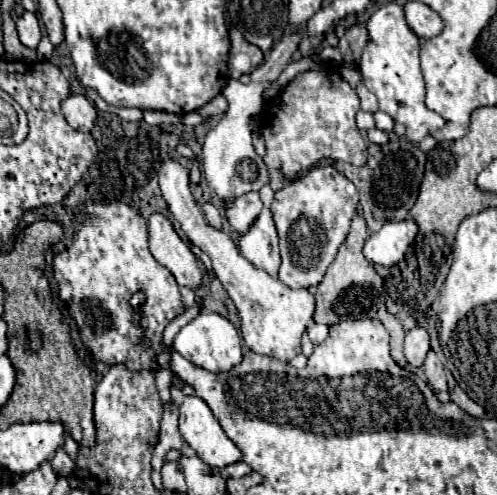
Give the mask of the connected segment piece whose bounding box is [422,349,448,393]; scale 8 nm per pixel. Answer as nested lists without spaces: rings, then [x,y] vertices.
[[[430,349],[428,355],[426,355],[426,361],[422,365],[422,371],[430,383],[430,387],[438,393],[438,391],[448,391],[448,385],[446,385],[446,375],[444,375],[444,365],[442,361],[436,357],[436,353]]]

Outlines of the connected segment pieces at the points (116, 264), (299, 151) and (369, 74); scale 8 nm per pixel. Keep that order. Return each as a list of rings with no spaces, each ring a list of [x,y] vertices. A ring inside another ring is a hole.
[[[120,201],[110,205],[86,203],[80,213],[80,223],[82,227],[76,231],[72,247],[54,257],[54,277],[58,283],[60,299],[68,305],[72,317],[80,327],[84,345],[94,355],[94,359],[104,361],[108,365],[124,363],[132,371],[158,369],[154,359],[162,351],[162,331],[176,315],[182,313],[182,301],[174,275],[166,267],[162,267],[148,249],[148,229],[144,217],[136,209],[122,205]],[[136,289],[144,289],[148,293],[148,301],[144,303],[144,325],[152,329],[152,349],[156,349],[156,353],[144,353],[144,349],[136,345],[136,337],[140,337],[140,333],[136,333],[132,317],[128,317],[128,297],[132,297]]]
[[[320,69],[298,73],[262,115],[262,137],[266,141],[264,163],[272,169],[270,187],[280,191],[286,185],[284,179],[296,179],[320,159],[342,159],[358,167],[364,165],[368,145],[356,127],[354,117],[358,111],[358,95],[338,71]]]
[[[396,1],[380,7],[366,23],[370,33],[370,43],[366,45],[360,61],[360,73],[364,85],[378,97],[380,111],[388,113],[396,123],[406,127],[406,137],[412,143],[420,143],[426,135],[432,135],[444,127],[444,119],[426,109],[424,105],[424,77],[420,71],[420,39],[408,27],[404,19],[404,9]]]

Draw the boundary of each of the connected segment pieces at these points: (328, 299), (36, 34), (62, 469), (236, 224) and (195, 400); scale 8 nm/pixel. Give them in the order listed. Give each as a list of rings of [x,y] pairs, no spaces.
[[[354,215],[352,217],[352,227],[350,233],[346,237],[346,241],[340,245],[340,251],[336,255],[336,259],[332,261],[332,265],[328,267],[328,273],[324,277],[324,281],[316,287],[316,313],[314,313],[314,321],[316,323],[326,323],[326,325],[334,325],[342,319],[366,319],[366,317],[376,317],[379,319],[390,335],[390,353],[394,357],[394,361],[404,367],[406,359],[404,359],[404,327],[395,315],[386,311],[386,305],[382,307],[382,293],[384,293],[384,279],[378,275],[378,271],[374,269],[374,265],[364,257],[362,247],[368,239],[368,227],[366,221],[362,219],[362,215]]]
[[[26,11],[26,13],[16,21],[16,27],[18,27],[20,41],[22,41],[26,47],[36,49],[38,43],[40,43],[40,37],[42,37],[38,17],[36,17],[34,13],[28,13],[28,11]]]
[[[60,449],[60,453],[56,453],[56,457],[50,461],[50,465],[52,465],[52,469],[56,469],[58,475],[64,475],[64,477],[68,473],[72,473],[72,469],[74,469],[74,461],[62,449]]]
[[[246,193],[244,197],[240,197],[232,203],[232,209],[226,209],[226,217],[228,217],[230,227],[242,235],[242,233],[248,233],[248,229],[252,227],[252,223],[260,215],[260,211],[262,211],[260,195]]]
[[[186,395],[180,405],[180,435],[210,467],[226,467],[242,459],[210,407],[196,395]]]

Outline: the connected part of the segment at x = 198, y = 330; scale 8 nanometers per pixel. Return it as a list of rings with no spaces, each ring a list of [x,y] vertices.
[[[200,311],[192,321],[188,321],[174,337],[172,343],[174,351],[178,351],[182,357],[192,361],[194,365],[212,371],[212,373],[222,373],[230,371],[242,361],[242,341],[238,335],[238,329],[222,315],[212,313],[212,311]]]

